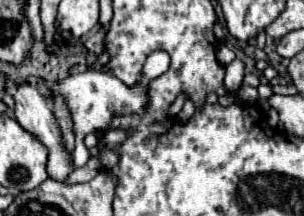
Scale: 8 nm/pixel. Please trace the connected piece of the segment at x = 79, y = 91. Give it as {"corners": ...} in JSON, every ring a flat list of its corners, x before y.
{"corners":[[87,71,87,73,77,73,71,75,63,81,43,81,43,79,33,79,33,83,45,83,49,91,53,93,61,93,63,97,67,97,67,103,71,107,73,113,73,125,75,125,75,135,77,135,77,147,75,147,75,155,73,155,73,163,75,167,83,167,89,161,89,149,83,143,83,137,87,133,95,133,101,135,111,117,113,115,129,115,129,113,141,113,147,105,147,97,145,97,145,83,135,85,133,89,129,89,125,83,117,81,117,77,109,77,109,73,103,71]]}

